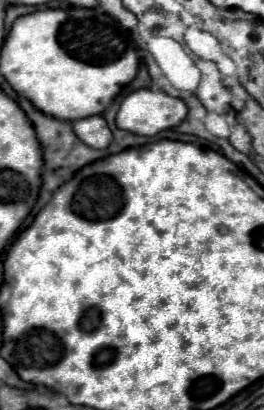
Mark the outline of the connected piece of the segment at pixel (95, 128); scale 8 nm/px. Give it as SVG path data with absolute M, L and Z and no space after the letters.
M90 116L90 118L76 120L72 126L76 130L76 136L92 148L106 148L112 142L112 132L102 116Z

